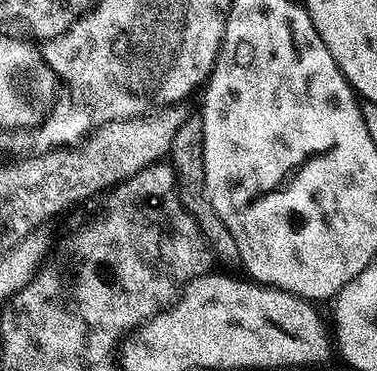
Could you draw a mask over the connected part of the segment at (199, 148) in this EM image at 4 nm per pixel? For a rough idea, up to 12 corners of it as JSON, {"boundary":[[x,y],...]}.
{"boundary":[[187,114],[168,153],[180,202],[215,255],[238,260],[236,238],[204,186],[204,122]]}

